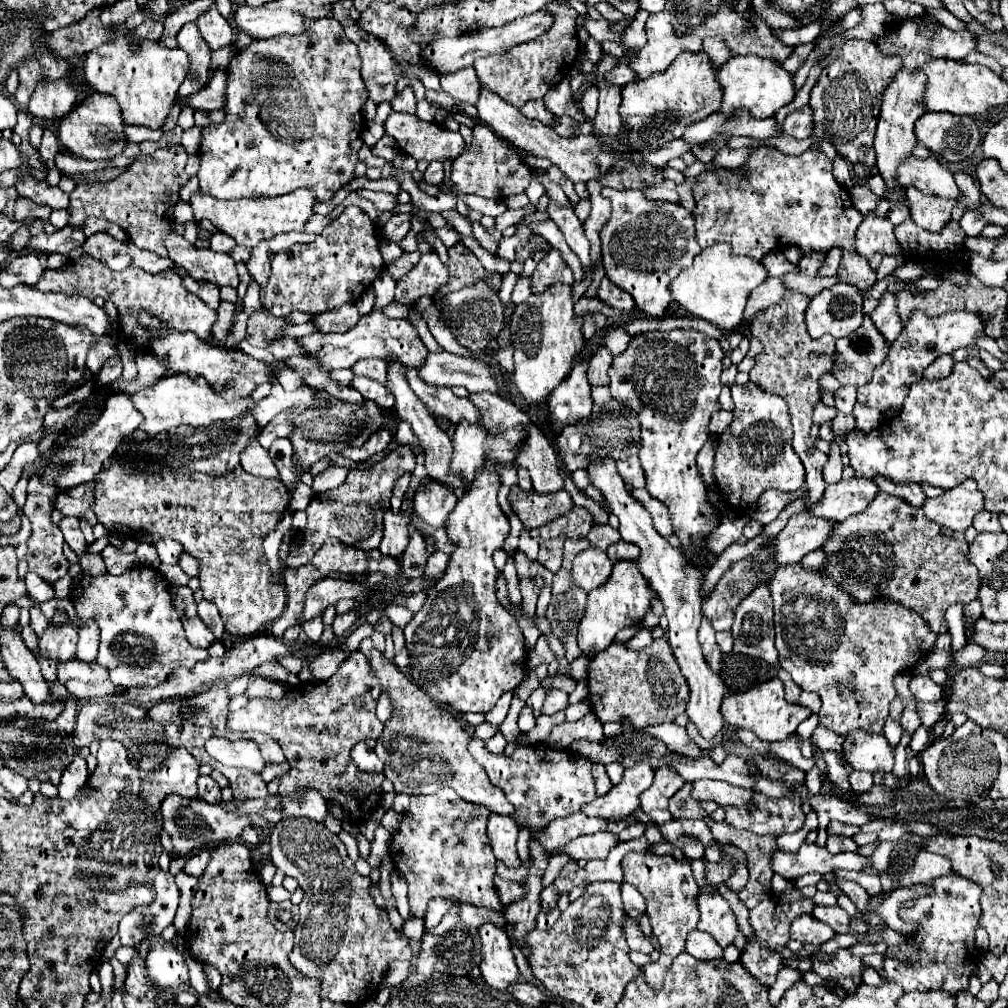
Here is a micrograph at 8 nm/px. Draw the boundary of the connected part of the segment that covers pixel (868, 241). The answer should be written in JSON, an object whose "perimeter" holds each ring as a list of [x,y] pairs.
{"perimeter":[[[867,214],[861,226],[857,228],[855,246],[863,258],[871,258],[875,252],[885,252],[887,256],[895,256],[906,251],[898,243],[889,218],[875,214]]]}

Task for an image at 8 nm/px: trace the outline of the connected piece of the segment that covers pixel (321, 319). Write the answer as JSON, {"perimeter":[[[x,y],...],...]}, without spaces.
{"perimeter":[[[345,304],[335,312],[323,312],[321,316],[313,316],[309,322],[315,326],[317,332],[349,332],[359,320],[359,312],[355,304]]]}

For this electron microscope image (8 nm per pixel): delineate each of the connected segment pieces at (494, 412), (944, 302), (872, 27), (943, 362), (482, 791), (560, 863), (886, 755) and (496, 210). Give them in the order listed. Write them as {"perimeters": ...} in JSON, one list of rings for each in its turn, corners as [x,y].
{"perimeters":[[[[481,392],[481,394],[469,394],[469,398],[475,402],[475,406],[483,414],[483,426],[489,430],[489,434],[503,432],[505,428],[511,428],[519,422],[527,422],[527,414],[521,412],[515,404],[503,400],[501,396],[493,392]]],[[[969,276],[969,286],[955,286],[951,280],[943,280],[943,284],[929,292],[927,296],[913,296],[909,292],[899,292],[897,294],[897,308],[899,308],[899,316],[903,322],[907,322],[907,318],[911,316],[913,310],[923,310],[927,316],[939,316],[951,310],[971,310],[977,312],[983,318],[985,324],[985,334],[991,338],[999,338],[1001,336],[1001,328],[1003,328],[1003,318],[1005,318],[1005,304],[1007,304],[1007,292],[1003,288],[993,288],[993,286],[985,286],[979,280],[975,280],[973,276]]],[[[873,3],[873,4],[866,4],[862,6],[863,10],[863,22],[855,26],[855,28],[849,29],[843,33],[844,41],[842,45],[850,39],[864,39],[864,40],[872,40],[875,36],[879,36],[879,34],[883,34],[889,30],[887,25],[888,16],[890,19],[890,13],[885,9],[883,3]]],[[[945,354],[945,356],[937,358],[937,362],[933,362],[933,364],[925,370],[923,378],[925,378],[925,380],[941,380],[941,378],[947,378],[947,376],[951,374],[951,370],[953,370],[953,364],[955,364],[953,356],[951,356],[951,354]]],[[[369,638],[361,642],[359,652],[367,656],[373,674],[377,674],[381,682],[381,690],[389,694],[393,704],[393,712],[385,722],[379,738],[379,758],[385,762],[383,774],[395,784],[395,792],[409,796],[431,794],[433,782],[441,786],[449,784],[467,802],[487,806],[495,814],[511,816],[513,806],[507,802],[505,794],[501,794],[501,790],[491,784],[483,766],[479,766],[469,754],[469,736],[459,726],[459,720],[445,708],[437,706],[425,690],[415,686],[395,664],[391,664],[379,650],[375,650]]],[[[555,852],[555,854],[551,856],[551,860],[549,860],[547,870],[545,870],[543,884],[545,884],[545,886],[553,884],[553,880],[555,880],[555,878],[557,878],[557,874],[565,868],[565,864],[567,864],[567,862],[571,862],[571,858],[569,858],[567,854],[563,854],[563,852]]],[[[855,728],[845,734],[843,752],[857,770],[893,770],[893,748],[887,744],[883,734],[873,734],[863,728]]],[[[455,190],[455,194],[459,194],[459,196],[465,200],[465,204],[467,204],[469,208],[473,208],[473,210],[477,210],[477,212],[481,212],[481,214],[493,216],[493,218],[499,216],[499,214],[503,214],[503,212],[507,210],[505,204],[503,204],[503,202],[497,202],[497,200],[473,196],[473,194],[461,194],[461,192],[457,192],[457,190]]]]}

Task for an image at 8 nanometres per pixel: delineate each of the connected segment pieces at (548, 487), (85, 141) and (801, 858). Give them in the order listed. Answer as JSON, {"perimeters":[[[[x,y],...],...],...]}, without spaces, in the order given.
{"perimeters":[[[[531,426],[529,430],[531,430],[529,440],[525,442],[521,454],[517,456],[517,464],[529,470],[533,488],[539,494],[553,494],[563,488],[563,476],[561,476],[561,466],[557,462],[555,448],[541,434],[537,426]]],[[[89,94],[81,106],[75,106],[65,118],[59,120],[59,140],[73,156],[89,160],[107,160],[123,152],[125,134],[117,100],[111,94]]],[[[803,844],[797,854],[781,852],[781,850],[777,850],[773,854],[773,870],[787,880],[795,880],[795,878],[809,874],[809,872],[827,874],[827,872],[833,872],[835,868],[861,870],[861,872],[875,874],[875,876],[883,876],[883,874],[897,876],[905,864],[909,864],[905,858],[895,856],[889,860],[887,870],[877,870],[873,866],[871,858],[867,858],[867,856],[861,856],[857,852],[829,854],[827,848],[821,848],[817,844]]]]}

